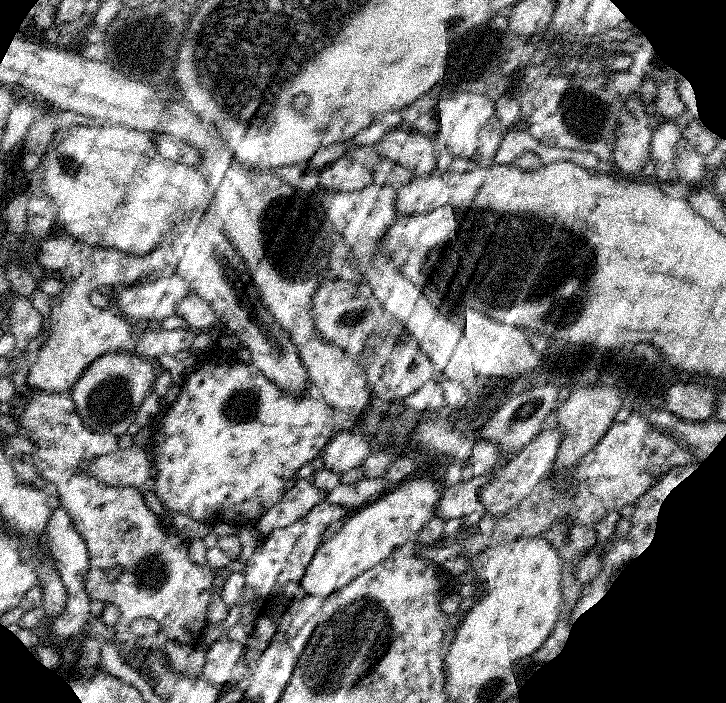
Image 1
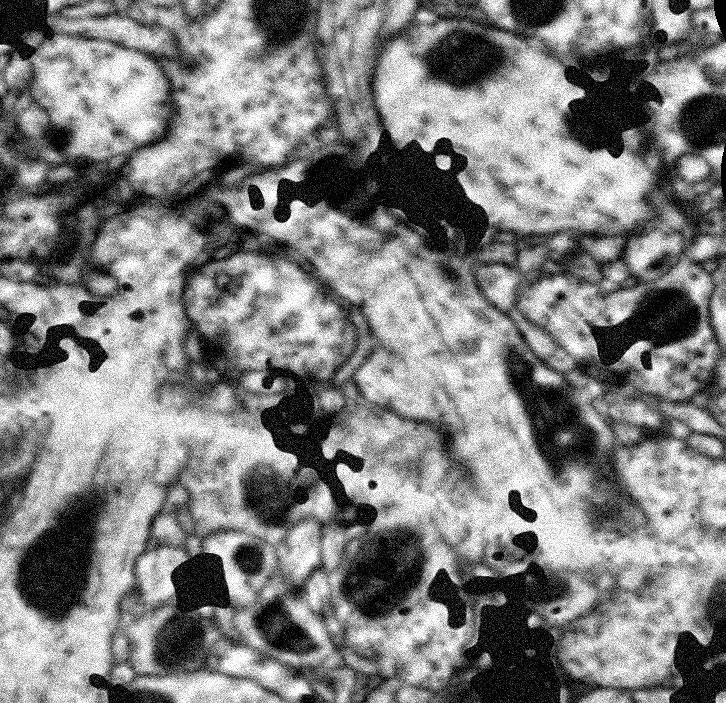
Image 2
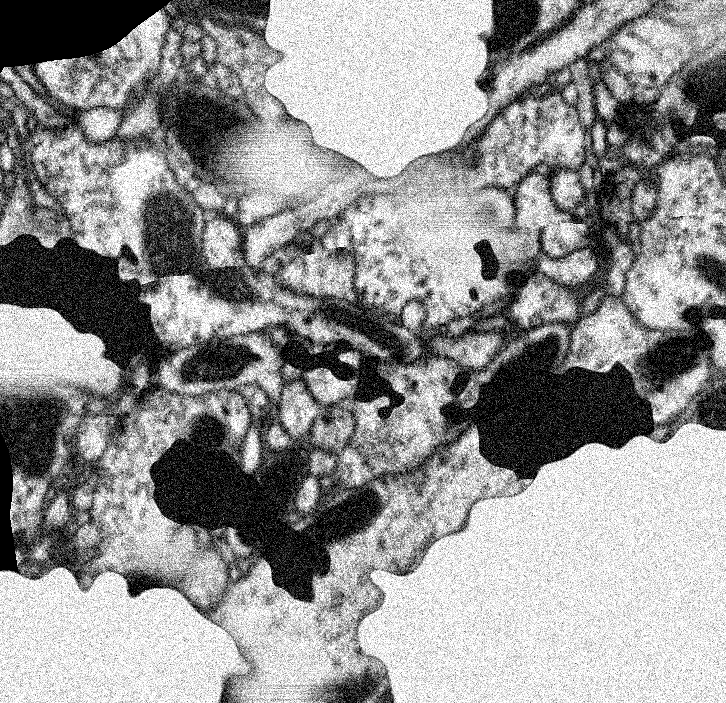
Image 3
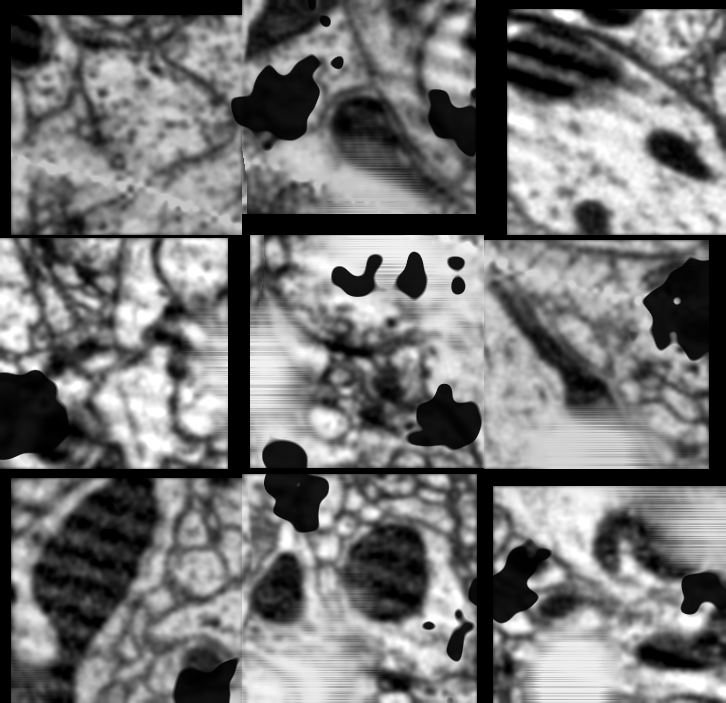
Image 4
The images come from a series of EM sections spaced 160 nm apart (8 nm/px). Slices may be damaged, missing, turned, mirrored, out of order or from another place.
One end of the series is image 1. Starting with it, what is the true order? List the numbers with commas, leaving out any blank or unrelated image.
1, 3, 4, 2

